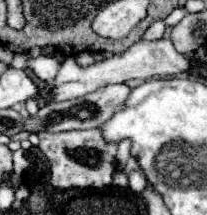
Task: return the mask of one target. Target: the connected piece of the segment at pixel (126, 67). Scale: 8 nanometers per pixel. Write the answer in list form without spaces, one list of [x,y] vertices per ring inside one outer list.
[[[159,39],[159,41],[139,41],[127,49],[127,53],[113,55],[109,59],[101,59],[91,67],[79,67],[73,57],[67,57],[61,63],[61,69],[53,81],[53,97],[55,101],[67,101],[75,97],[83,97],[103,85],[109,83],[127,83],[129,79],[149,79],[149,77],[165,77],[165,75],[175,75],[181,71],[187,71],[191,65],[191,59],[187,55],[181,55],[175,51],[173,43],[169,39]]]

